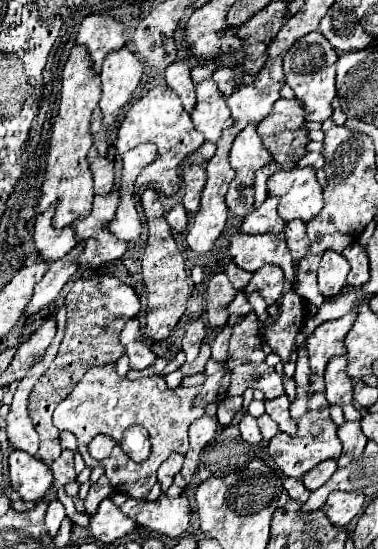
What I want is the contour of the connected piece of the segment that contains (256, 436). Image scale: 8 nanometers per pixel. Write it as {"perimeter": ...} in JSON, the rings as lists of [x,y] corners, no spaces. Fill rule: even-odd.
{"perimeter":[[[244,415],[244,417],[240,419],[240,423],[238,423],[238,429],[240,429],[242,437],[244,437],[248,443],[252,443],[252,445],[256,445],[256,443],[262,441],[258,423],[256,423],[256,419],[254,419],[252,415]]]}

